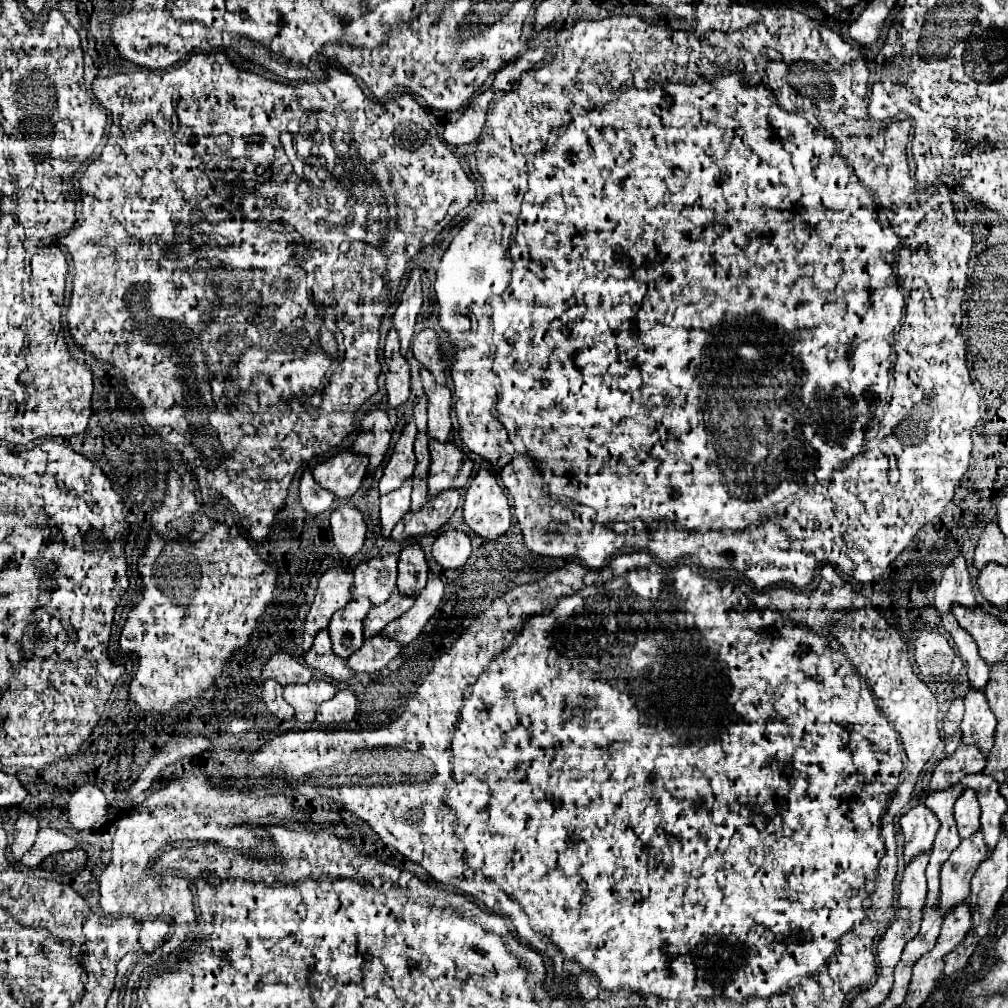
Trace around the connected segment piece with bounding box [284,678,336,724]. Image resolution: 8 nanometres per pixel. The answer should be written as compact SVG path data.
M312 680L304 686L286 686L284 688L284 700L292 704L294 718L298 722L310 724L316 718L318 706L326 700L330 700L336 694L336 686L332 686L326 680Z

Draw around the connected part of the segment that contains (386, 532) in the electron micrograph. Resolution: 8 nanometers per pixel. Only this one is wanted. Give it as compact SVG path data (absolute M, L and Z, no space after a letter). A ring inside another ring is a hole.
M406 480L398 490L384 494L380 498L380 534L384 538L390 536L392 528L410 510L410 492L412 492L412 480Z

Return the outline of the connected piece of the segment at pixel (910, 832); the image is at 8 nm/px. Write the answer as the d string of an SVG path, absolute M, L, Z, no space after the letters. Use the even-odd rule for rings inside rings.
M918 804L902 814L900 826L904 834L904 862L912 862L912 858L918 854L932 850L940 822L936 816L932 816L932 810L928 810L924 804Z

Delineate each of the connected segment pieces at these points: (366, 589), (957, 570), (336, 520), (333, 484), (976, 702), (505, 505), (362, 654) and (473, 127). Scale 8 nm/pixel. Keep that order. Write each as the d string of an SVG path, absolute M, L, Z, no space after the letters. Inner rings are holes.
M388 554L384 558L368 560L354 570L354 586L352 596L354 598L368 598L374 606L384 604L386 598L396 588L396 564L398 558L394 554Z
M958 554L946 566L942 582L936 586L936 596L934 596L934 606L940 614L950 612L954 604L972 610L978 606L972 590L972 580L966 568L966 560L962 554Z
M344 504L330 516L330 532L340 554L344 554L346 558L354 558L364 544L366 522L360 510Z
M342 450L338 456L314 466L312 476L336 498L348 500L360 488L366 466L368 466L366 456L358 456L352 450Z
M970 690L964 698L966 714L962 720L962 742L978 746L980 752L988 754L992 750L992 738L996 730L996 718L988 708L984 694L978 690Z
M482 468L466 490L464 522L486 542L500 538L512 524L510 502L496 478Z
M378 634L368 638L362 648L346 660L346 666L356 674L372 674L382 670L398 652L400 646L392 638L384 638L382 634Z
M490 92L484 94L484 100L478 98L470 108L466 108L463 115L453 123L447 123L443 132L443 140L453 146L478 142L482 128L486 122L486 110L490 102ZM478 110L478 116L474 114ZM452 132L452 134L450 134Z

